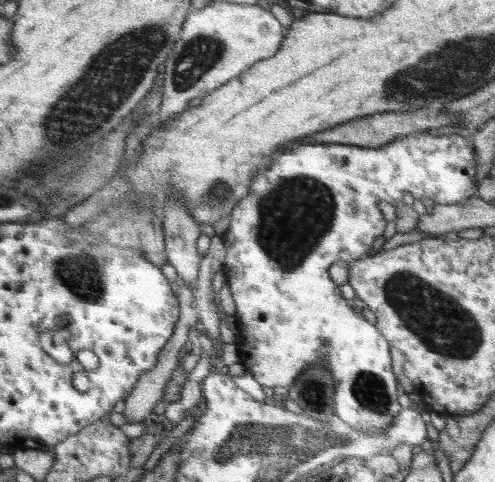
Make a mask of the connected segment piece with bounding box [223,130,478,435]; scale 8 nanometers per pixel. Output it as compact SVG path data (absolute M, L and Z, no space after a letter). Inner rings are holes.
M429 130L417 132L416 134L407 134L396 140L389 142L386 146L380 147L360 147L358 145L348 145L346 143L314 143L304 144L298 148L291 148L285 152L278 152L272 162L272 166L266 170L266 174L257 174L253 178L253 185L250 192L239 202L233 212L230 214L229 229L223 237L223 245L225 246L225 259L223 271L227 278L228 288L232 293L233 302L236 306L236 319L240 324L240 352L242 359L240 362L244 364L247 371L252 372L256 381L262 387L272 387L277 390L290 388L296 382L296 378L304 373L310 365L322 363L332 374L334 379L334 397L332 397L332 405L334 405L334 414L336 419L341 419L346 424L354 428L360 433L372 435L374 429L388 429L394 418L400 411L398 404L398 384L396 384L396 375L390 368L390 352L388 352L388 342L381 331L374 328L374 323L368 319L364 320L363 316L358 316L348 304L346 300L340 296L338 284L334 284L328 276L328 268L336 262L336 260L353 261L362 258L366 254L366 250L372 246L372 240L382 236L384 228L386 228L386 220L382 218L380 212L376 212L376 206L380 200L394 204L402 201L404 192L409 192L414 199L422 200L429 198L441 205L456 205L457 202L468 200L474 196L474 184L476 184L476 174L478 174L478 166L476 165L476 145L470 138L460 135L430 135Z

